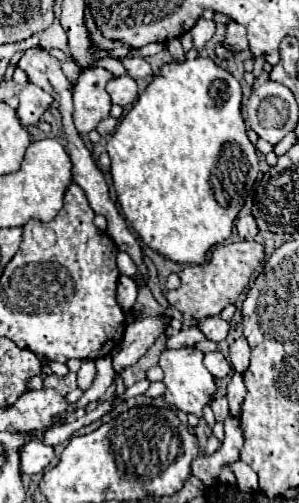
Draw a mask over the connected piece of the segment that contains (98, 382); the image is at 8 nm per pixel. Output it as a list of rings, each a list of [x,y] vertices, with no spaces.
[[[103,356],[103,358],[99,358],[95,364],[97,364],[97,374],[95,374],[93,386],[91,386],[75,404],[71,404],[71,406],[67,408],[67,414],[63,414],[63,418],[55,418],[53,424],[63,424],[77,408],[85,408],[89,402],[99,400],[99,398],[105,394],[105,390],[113,384],[115,372],[113,372],[113,368],[111,368],[111,356]]]

